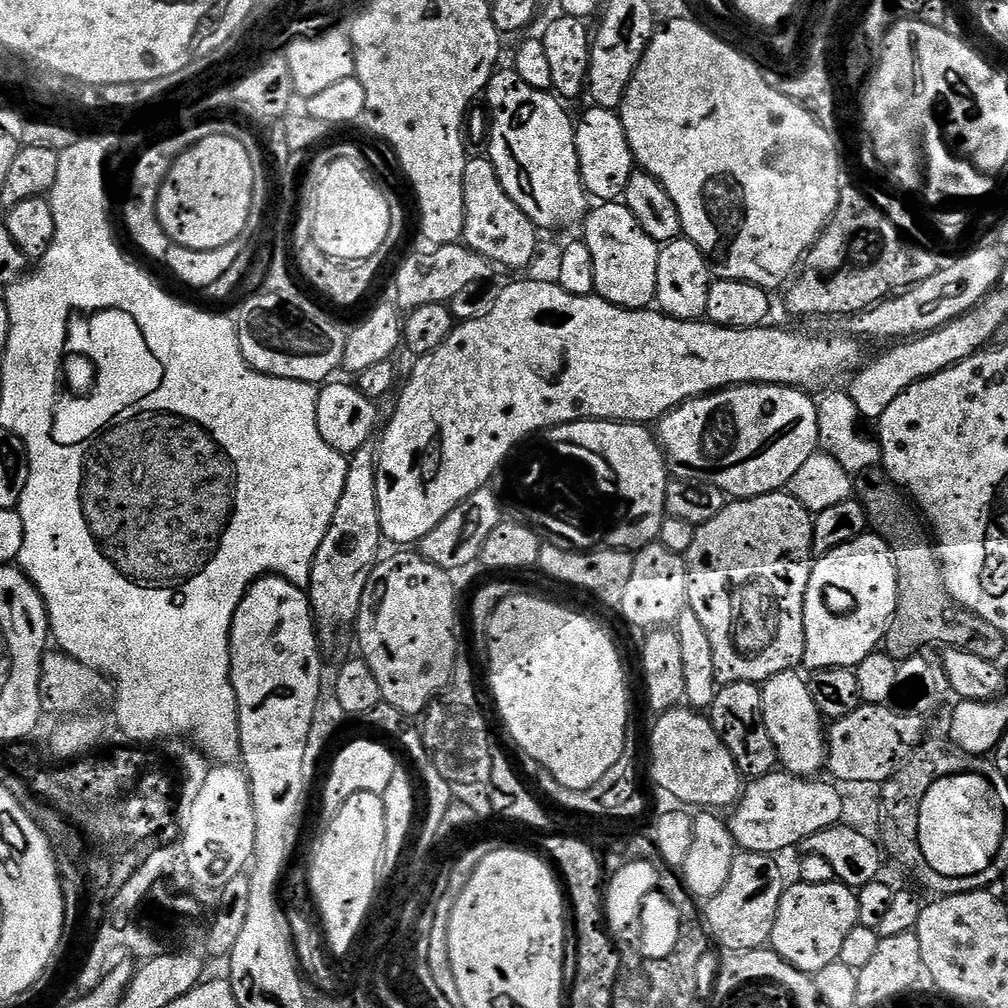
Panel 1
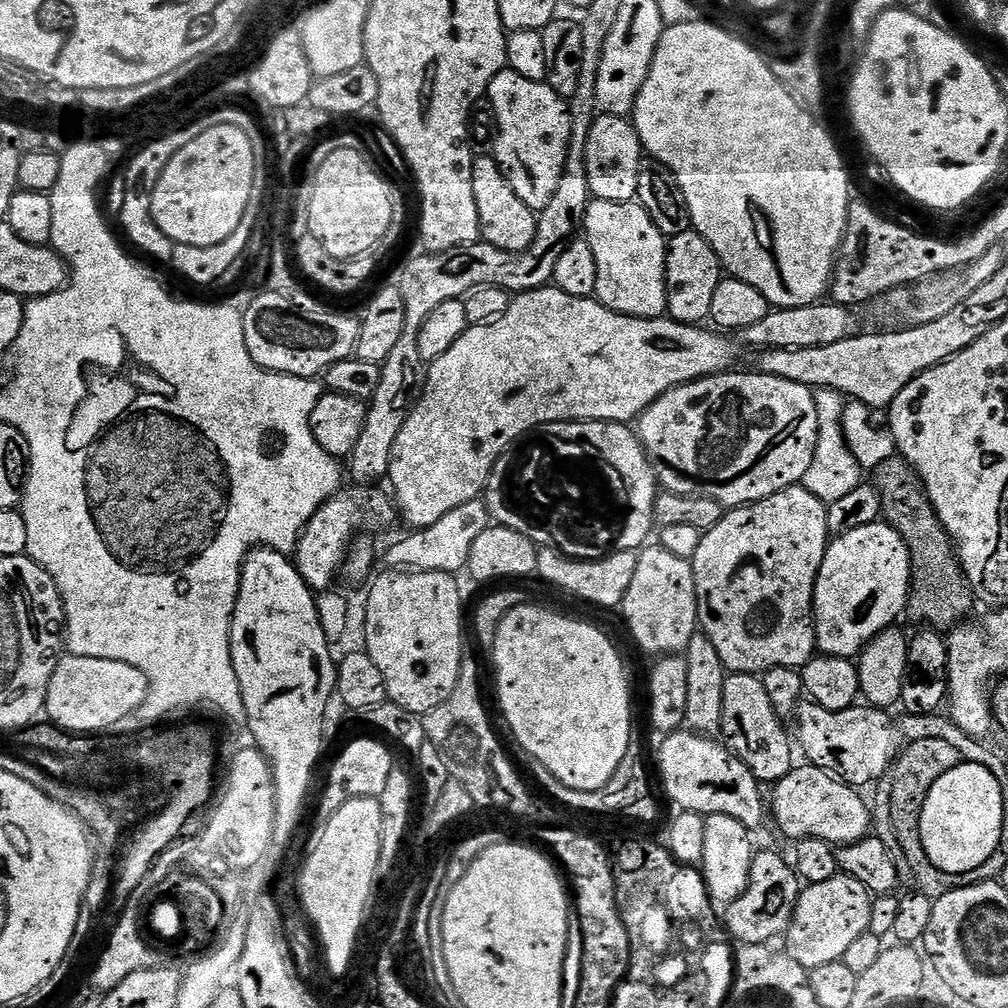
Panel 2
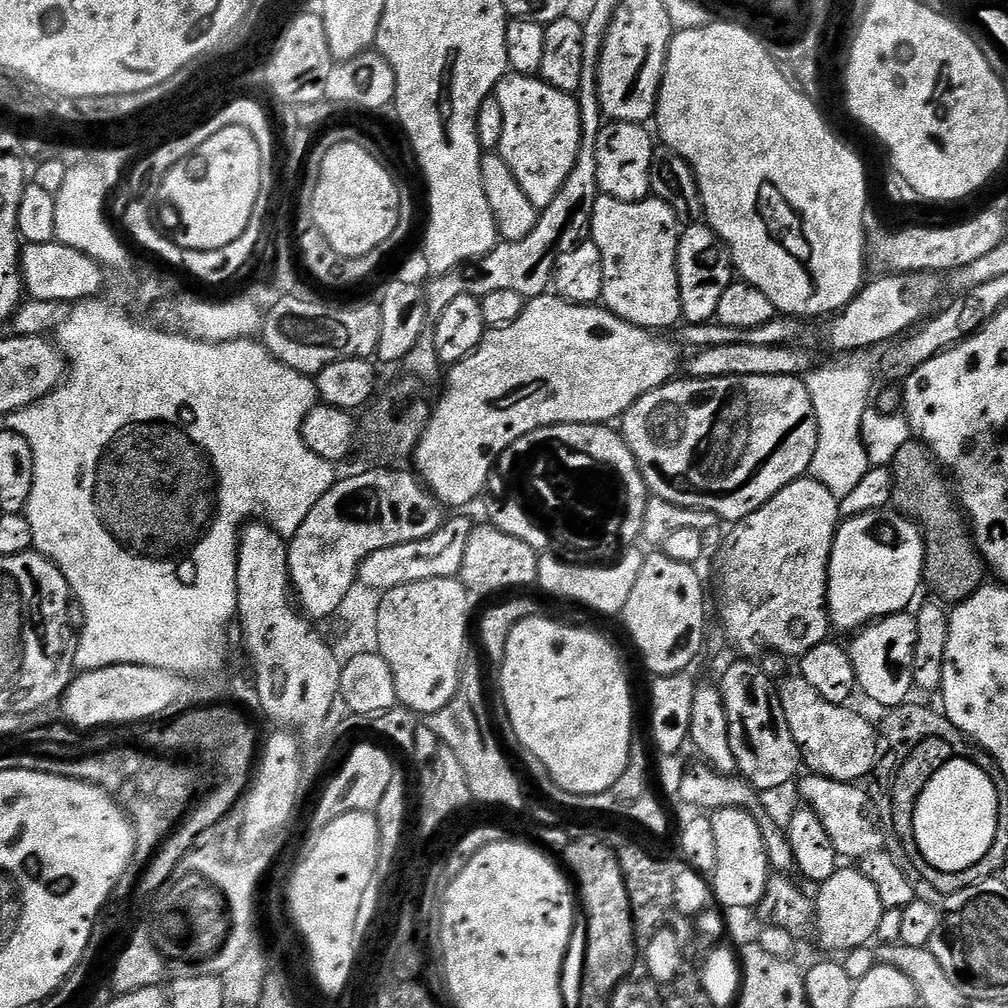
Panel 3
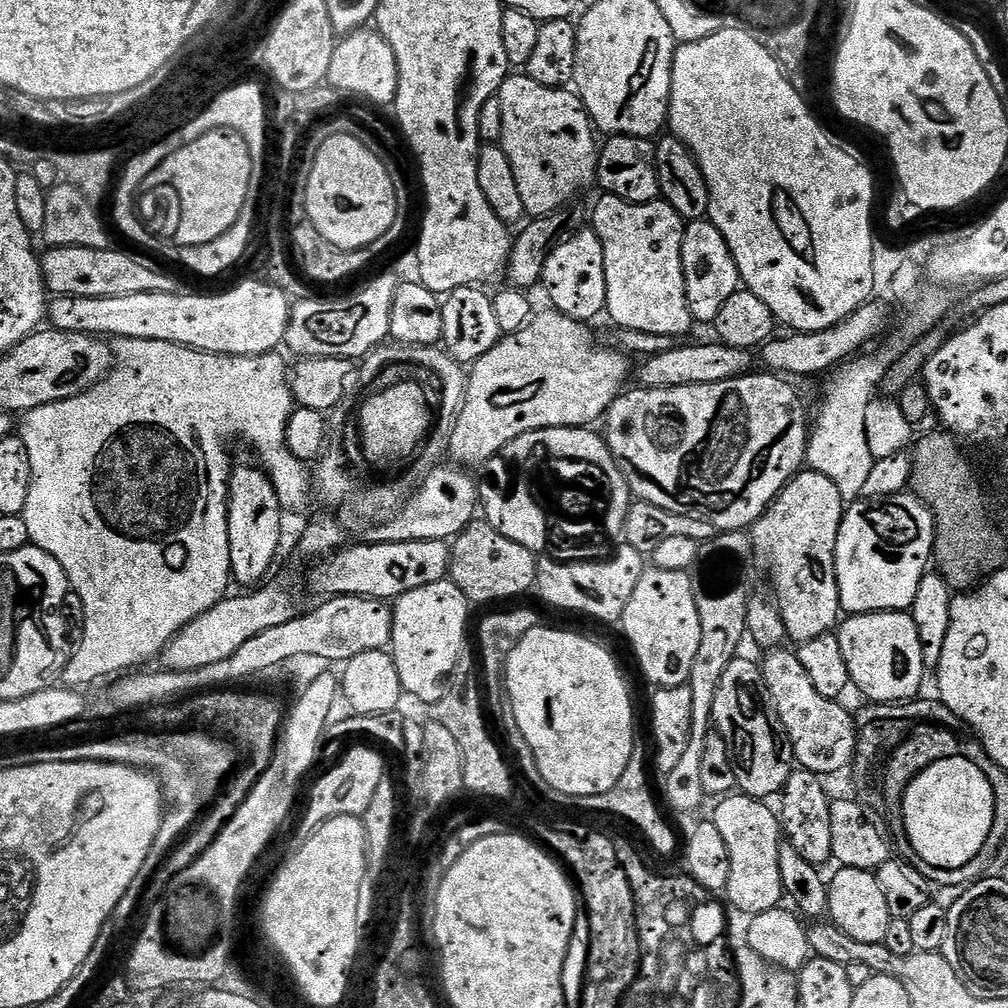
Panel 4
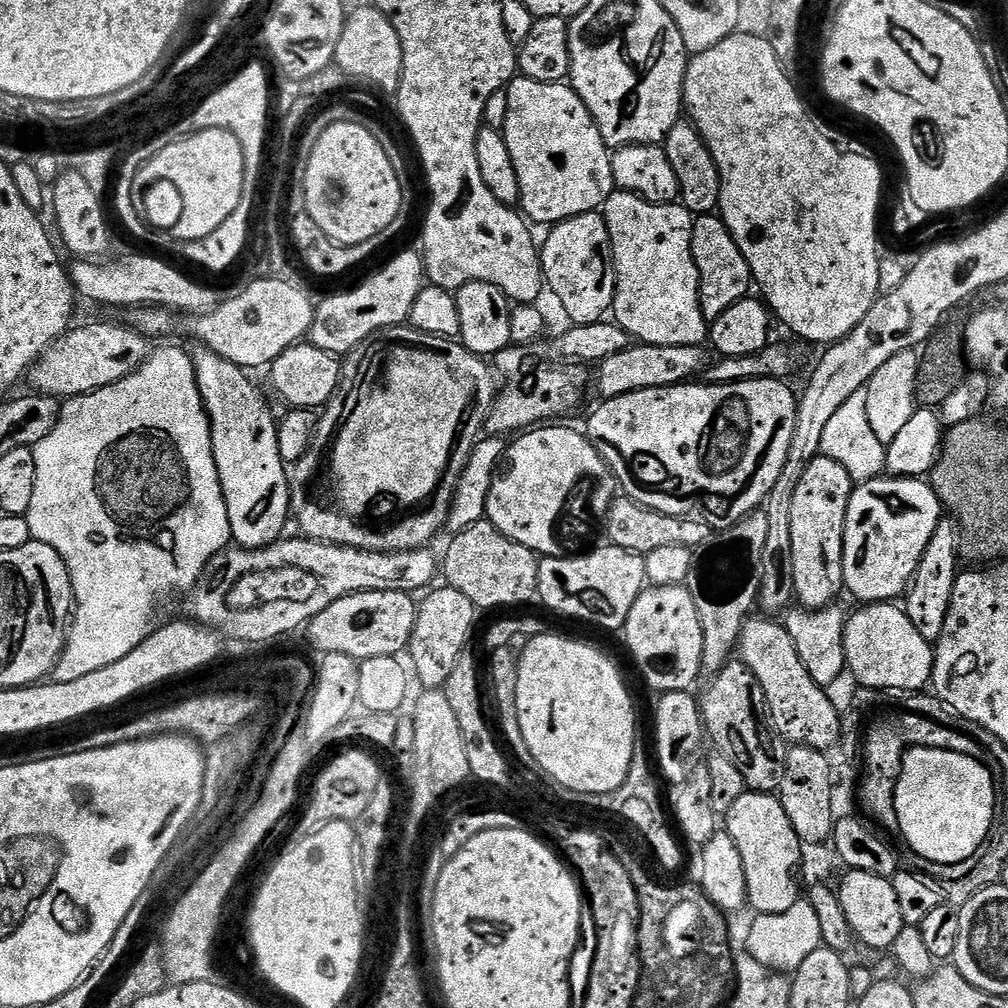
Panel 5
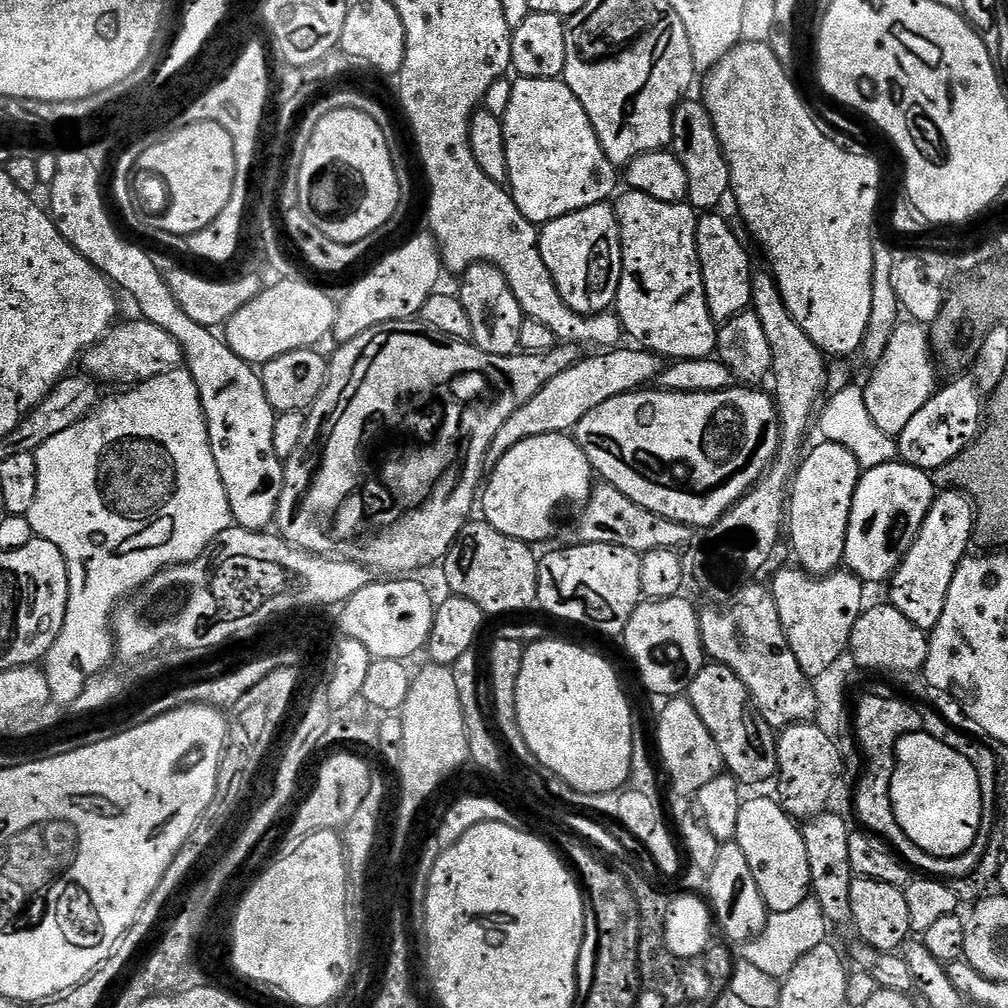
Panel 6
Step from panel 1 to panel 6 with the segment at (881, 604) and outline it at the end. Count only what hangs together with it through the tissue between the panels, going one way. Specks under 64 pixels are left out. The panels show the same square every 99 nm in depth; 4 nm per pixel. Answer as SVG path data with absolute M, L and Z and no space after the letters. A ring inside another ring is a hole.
M903 462L874 466L861 475L854 490L850 522L844 547L844 564L847 571L863 580L865 585L891 581L896 567L914 546L918 530L930 510L938 489L933 477L925 469Z

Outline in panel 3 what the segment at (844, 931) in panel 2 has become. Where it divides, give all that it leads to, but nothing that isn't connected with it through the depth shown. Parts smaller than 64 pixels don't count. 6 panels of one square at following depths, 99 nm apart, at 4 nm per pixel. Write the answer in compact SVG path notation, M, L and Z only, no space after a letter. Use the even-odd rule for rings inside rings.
M841 866L834 878L819 885L817 896L814 896L814 936L820 939L824 948L843 954L851 948L862 948L871 945L877 939L878 924L883 918L885 908L878 890L862 874L859 867Z

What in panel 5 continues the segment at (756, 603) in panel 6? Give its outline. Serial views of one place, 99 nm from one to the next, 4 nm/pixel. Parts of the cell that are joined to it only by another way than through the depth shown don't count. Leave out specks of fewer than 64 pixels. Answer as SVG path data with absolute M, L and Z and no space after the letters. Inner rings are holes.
M750 618L744 623L738 645L738 656L754 674L754 678L758 678L768 703L768 713L772 715L772 722L776 726L776 731L792 746L817 748L819 752L823 753L827 753L828 748L835 749L840 743L841 713L831 705L825 689L816 684L814 678L810 678L810 670L806 670L806 666L802 666L802 658L798 658L798 650L790 638L787 627L783 623L775 624L777 621L772 618L756 619Z

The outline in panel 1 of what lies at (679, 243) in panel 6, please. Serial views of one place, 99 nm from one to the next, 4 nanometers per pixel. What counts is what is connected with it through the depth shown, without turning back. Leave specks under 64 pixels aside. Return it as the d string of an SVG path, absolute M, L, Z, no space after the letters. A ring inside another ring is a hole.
M622 202L597 203L587 213L583 228L583 242L590 246L590 258L594 258L595 295L619 308L651 309L658 286L658 254L661 245L650 238L642 226L638 226L638 218L634 218L634 214L630 214Z

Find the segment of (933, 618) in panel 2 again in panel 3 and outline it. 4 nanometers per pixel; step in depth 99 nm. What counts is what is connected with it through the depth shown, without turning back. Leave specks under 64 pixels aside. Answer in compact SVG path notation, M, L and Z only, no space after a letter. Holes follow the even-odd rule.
M913 438L894 454L890 465L892 473L891 507L901 516L907 516L920 527L924 536L924 579L926 588L941 601L959 602L970 598L986 580L986 565L972 539L970 525L931 452Z

